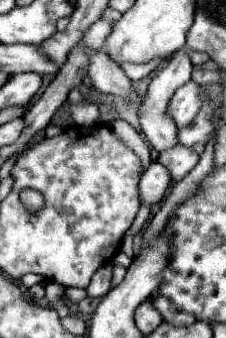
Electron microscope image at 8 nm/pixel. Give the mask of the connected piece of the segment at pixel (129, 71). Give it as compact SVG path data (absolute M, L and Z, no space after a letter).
M155 60L155 62L149 62L149 64L141 64L141 66L123 64L123 72L125 72L131 80L141 80L141 78L145 78L149 72L153 72L159 64L161 64L161 60Z

